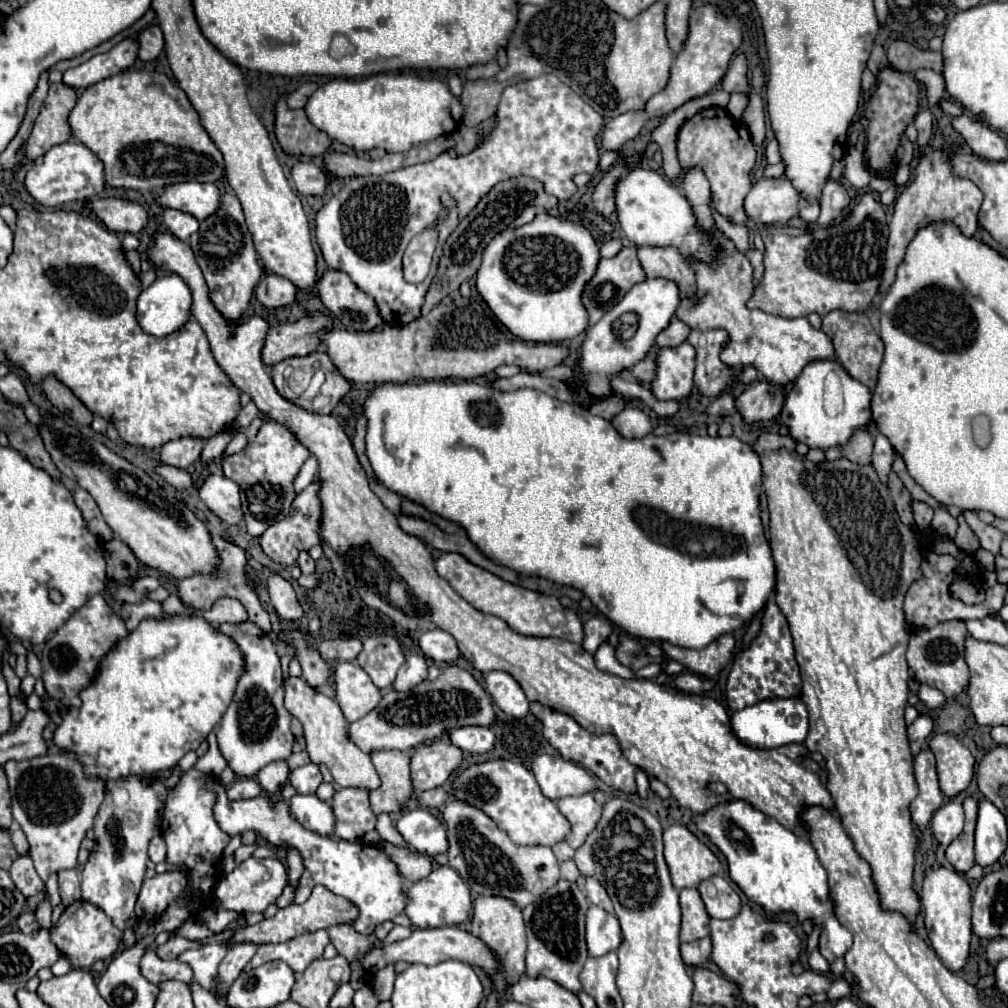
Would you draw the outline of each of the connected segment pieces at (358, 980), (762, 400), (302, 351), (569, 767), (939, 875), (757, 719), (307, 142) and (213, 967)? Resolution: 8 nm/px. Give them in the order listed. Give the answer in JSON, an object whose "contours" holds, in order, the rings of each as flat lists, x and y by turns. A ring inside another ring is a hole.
{"contours":[[[350,924,330,926,328,934,330,934,330,940,336,946,338,954,350,962,350,968,352,968,350,984,355,990,362,988,362,978,366,976,366,972,364,972,360,960,370,948,370,938,356,932]],[[760,380,736,396,736,410,748,424,774,420,782,410,782,392,776,384]],[[306,316,294,324,278,324,268,330,262,362,266,368,278,364,292,356,306,356,318,350,320,340,318,334,332,328,332,320,328,316]],[[540,754,532,762,532,772,542,794,550,800,594,792,598,786,588,770,562,756]],[[938,868,934,872,928,872,924,876,924,886,922,886,922,910,924,910,924,926,928,930,928,938,932,942,932,948,936,950,938,958,942,964,958,972,964,968,968,962,970,954,970,938,972,938,972,928,970,928,970,886,962,874,956,870,946,870]],[[774,698,734,712,730,724,734,734,738,734,746,746,762,746,762,750,772,750,792,742,804,742,808,734,808,712,800,698]],[[282,98,276,104,276,138,288,154,306,154,322,156,330,150,330,138,326,136,324,150,324,132,320,132,304,114,304,110,288,110,286,100]],[[228,926,220,934,202,938,200,948,186,950,178,956,180,962,186,962,192,968,194,980,214,994,216,994,216,986,218,986,218,966,220,966,222,958,226,956,226,950,228,950,228,944,230,944,230,938,234,936,234,932,236,932,236,928]]]}

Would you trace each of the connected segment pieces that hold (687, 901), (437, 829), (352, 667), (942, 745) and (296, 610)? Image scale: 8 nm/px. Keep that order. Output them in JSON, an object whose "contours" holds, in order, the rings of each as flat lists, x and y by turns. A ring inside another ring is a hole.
{"contours":[[[696,888,680,890,680,906,682,906,682,930,680,942,692,942,698,938,706,938,710,934,710,916,704,908,704,902]],[[408,810,398,820,398,832,420,854,436,856,448,852,446,826,428,810]],[[356,662,336,664,336,700,348,722,356,722,380,702,380,690]],[[936,734,928,742,928,748,936,756,940,790,948,798,954,798,958,792,966,790,974,774,974,756,970,750,952,734]],[[272,574,268,580,268,594,270,594,270,602,274,606,274,610,280,614,282,620,286,622,300,622,300,618,304,616,304,608,296,598,294,588,278,574]]]}

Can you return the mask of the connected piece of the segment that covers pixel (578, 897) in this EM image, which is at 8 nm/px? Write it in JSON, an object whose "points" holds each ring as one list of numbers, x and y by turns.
{"points":[[560,880,546,894,542,894,534,904,528,904,524,912,526,922,526,974,530,978,550,978,562,988,578,994,582,992,580,972,588,958,584,940,584,916,588,910,588,900,584,892,574,882]]}

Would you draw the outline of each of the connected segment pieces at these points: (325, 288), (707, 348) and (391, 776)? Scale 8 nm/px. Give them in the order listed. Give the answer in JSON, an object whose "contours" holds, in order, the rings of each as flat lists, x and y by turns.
{"contours":[[[326,270,316,288,324,306,346,328,364,332,382,328,382,318,374,300,368,294,360,292,344,272]],[[692,330,688,342,696,350,694,382,702,396,716,398,740,380,740,366,728,366,720,360,720,352,728,340,726,330]],[[400,750,372,752,372,762,382,780,378,790,370,792,372,812,400,812,406,808,414,786,410,782,410,754]]]}

